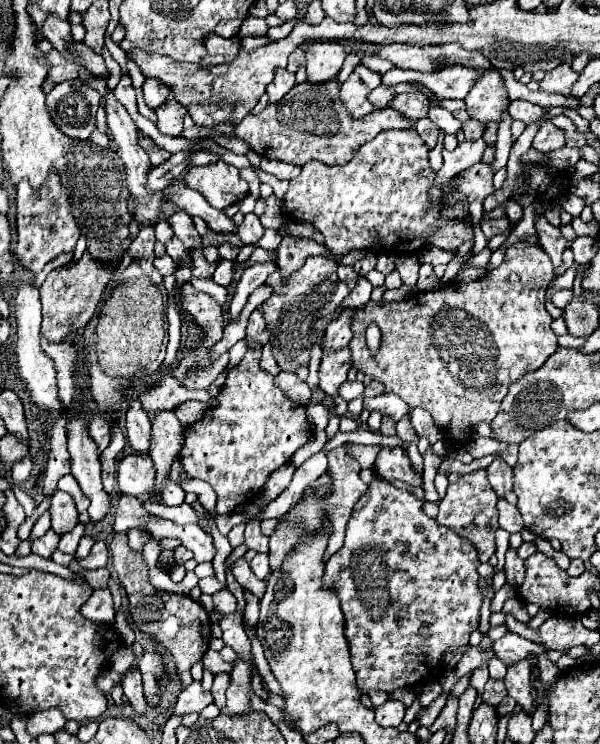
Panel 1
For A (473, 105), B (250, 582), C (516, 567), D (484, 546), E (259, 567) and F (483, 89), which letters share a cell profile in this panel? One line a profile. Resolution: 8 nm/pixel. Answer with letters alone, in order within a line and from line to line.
A F
B
C
D
E

